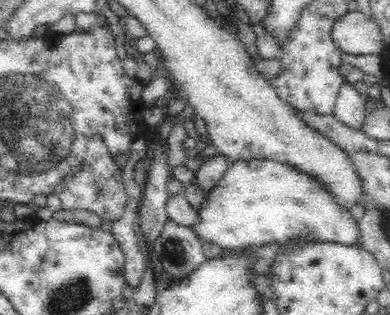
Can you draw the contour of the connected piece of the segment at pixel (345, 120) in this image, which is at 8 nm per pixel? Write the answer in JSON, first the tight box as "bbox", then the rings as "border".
{"bbox":[332,81,366,130],"border":[[[346,81],[340,87],[332,115],[336,121],[353,130],[363,130],[366,118],[364,103],[364,95]]]}

